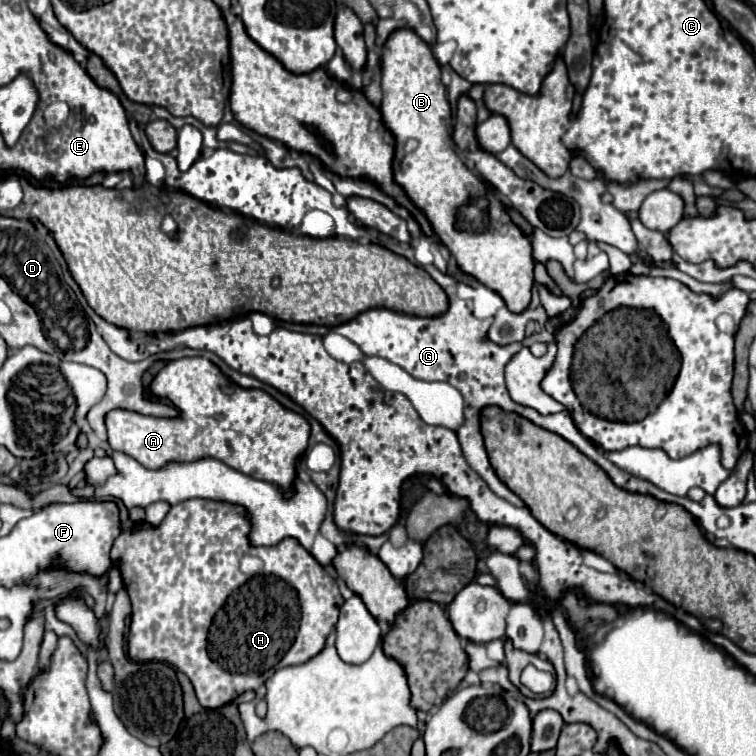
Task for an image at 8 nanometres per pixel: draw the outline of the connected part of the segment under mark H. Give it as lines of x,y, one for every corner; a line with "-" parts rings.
190,499
180,505
174,505
160,527
152,529
146,523
136,525
134,529
124,531
112,545
110,557
120,561
120,571
124,577
126,591
132,601
132,623
130,623
130,637
128,637
128,655
134,661
164,661
174,667
178,667
194,685
196,697
202,707
206,709
218,709
244,691
256,691
268,677
272,677
278,669
288,667
288,665
300,665
306,663
308,659
316,657
322,649
326,639
330,637
330,631
334,629
338,621
340,607
344,603
338,583
326,573
326,569
304,549
296,539
284,539
274,547
252,547
248,545
248,531
250,523
244,517
242,507
228,505
228,503
218,503
218,501
208,501
208,499

